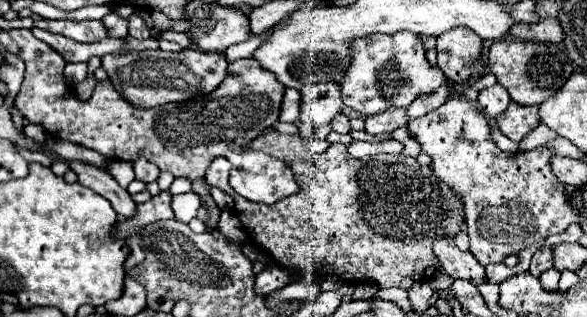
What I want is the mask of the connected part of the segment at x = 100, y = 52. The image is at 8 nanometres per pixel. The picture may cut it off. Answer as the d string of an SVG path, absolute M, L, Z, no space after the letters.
M38 27L32 29L34 37L42 39L48 43L54 51L58 51L64 61L68 63L78 63L78 61L88 61L92 56L102 57L105 54L117 52L125 47L124 39L105 38L95 43L76 43L72 39L66 39L62 35L52 35L48 31L42 31Z

